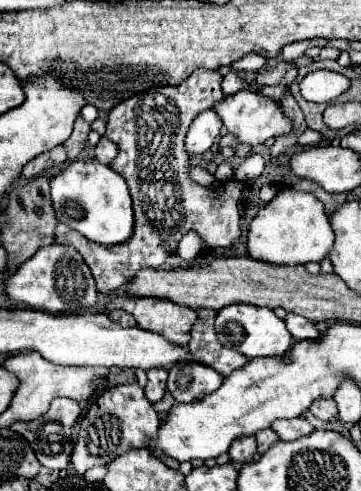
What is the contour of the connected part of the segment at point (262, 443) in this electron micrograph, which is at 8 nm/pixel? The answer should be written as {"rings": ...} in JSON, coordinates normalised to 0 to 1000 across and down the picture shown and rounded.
{"rings":[[[729,874],[729,878],[712,882],[706,890],[712,890],[712,923],[734,923],[734,919],[773,894],[756,874]]]}

